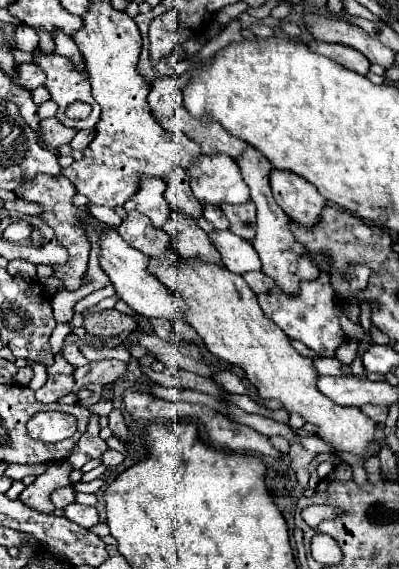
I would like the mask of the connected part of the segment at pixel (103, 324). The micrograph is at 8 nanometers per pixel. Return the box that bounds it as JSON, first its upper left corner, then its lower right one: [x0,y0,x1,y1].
[84,308,138,336]

